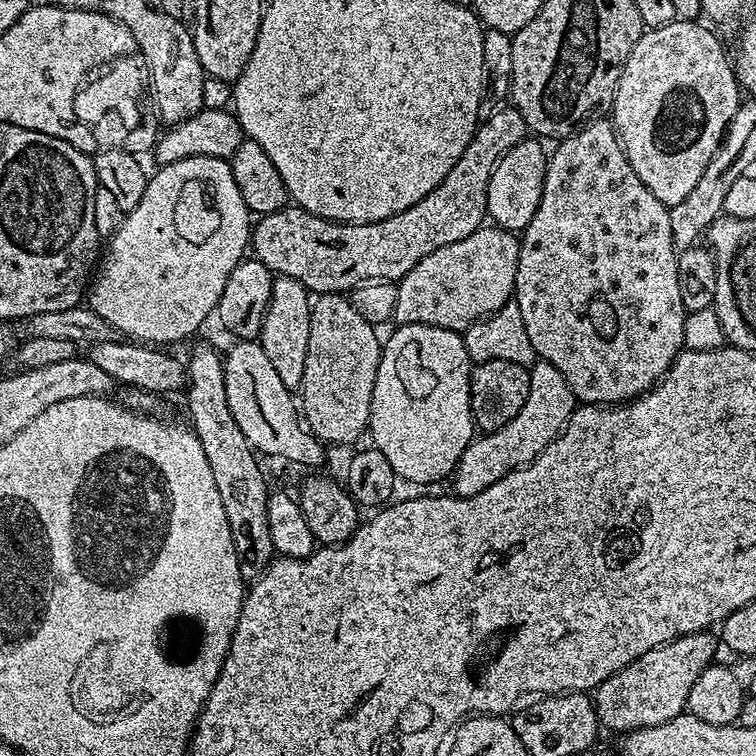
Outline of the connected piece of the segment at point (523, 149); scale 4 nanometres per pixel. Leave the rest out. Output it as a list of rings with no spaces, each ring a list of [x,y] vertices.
[[[525,138],[518,146],[511,148],[498,162],[488,187],[487,219],[495,227],[506,228],[509,232],[519,233],[534,218],[534,210],[542,202],[542,192],[546,182],[549,153],[544,152],[536,138]]]

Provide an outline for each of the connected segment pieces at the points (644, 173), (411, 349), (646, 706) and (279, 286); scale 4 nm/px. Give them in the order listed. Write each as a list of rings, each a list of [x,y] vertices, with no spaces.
[[[675,19],[671,24],[664,24],[660,28],[648,28],[644,35],[638,38],[638,42],[626,62],[624,72],[620,76],[620,85],[616,88],[616,101],[612,103],[610,113],[611,123],[616,129],[616,135],[620,138],[620,145],[624,147],[628,161],[634,166],[634,172],[638,174],[638,178],[642,178],[642,182],[650,190],[650,194],[654,194],[654,198],[658,198],[658,202],[662,202],[668,209],[678,206],[678,202],[682,202],[682,198],[686,198],[694,190],[694,186],[698,186],[698,180],[702,178],[702,174],[710,166],[714,154],[724,141],[724,133],[728,131],[728,123],[732,121],[742,103],[742,89],[736,79],[734,64],[729,53],[728,56],[724,53],[719,38],[711,32],[713,29],[711,27],[708,27],[709,29],[703,28],[702,25],[703,23],[700,22]]]
[[[401,324],[395,330],[397,332],[382,344],[372,399],[371,443],[382,454],[386,454],[394,474],[401,481],[409,480],[412,484],[447,481],[455,472],[466,446],[474,438],[470,406],[470,382],[474,365],[466,354],[461,333],[429,324]]]
[[[711,631],[686,634],[654,650],[646,650],[642,658],[618,670],[594,690],[596,716],[601,725],[612,732],[627,734],[650,726],[662,726],[670,718],[687,709],[690,690],[694,682],[717,659],[718,640]]]
[[[280,278],[273,283],[272,297],[264,315],[258,343],[262,346],[262,350],[266,350],[266,358],[270,358],[274,371],[278,373],[278,379],[282,381],[282,386],[290,390],[299,389],[302,374],[306,370],[306,350],[310,346],[312,305],[313,301],[310,299],[308,289],[299,282],[289,282],[287,279]]]

